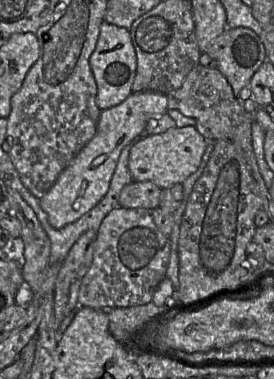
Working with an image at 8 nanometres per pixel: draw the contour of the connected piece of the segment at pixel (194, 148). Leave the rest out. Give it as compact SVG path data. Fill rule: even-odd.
M196 126L173 127L164 133L147 135L130 149L128 167L135 182L151 181L162 190L182 183L201 163L206 150L206 139Z

